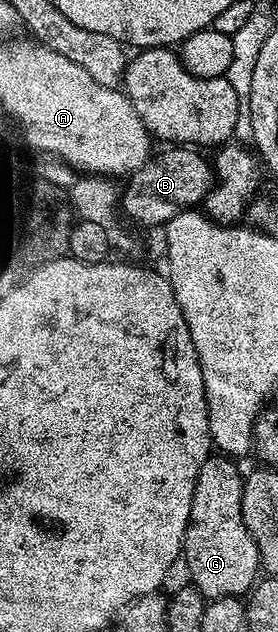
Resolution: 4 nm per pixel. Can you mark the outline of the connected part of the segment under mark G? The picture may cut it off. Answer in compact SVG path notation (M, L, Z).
M222 453L207 456L197 485L193 489L193 505L183 538L182 562L187 562L190 582L202 593L204 600L243 597L254 588L260 574L257 545L249 533L241 513L244 472L234 458Z

